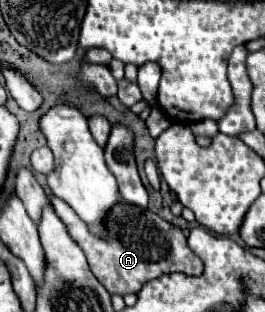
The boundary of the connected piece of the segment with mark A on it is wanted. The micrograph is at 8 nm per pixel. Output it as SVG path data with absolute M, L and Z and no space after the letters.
M52 197L52 205L56 209L56 215L68 227L72 239L84 249L92 273L112 295L114 293L116 295L138 293L144 283L148 283L164 273L180 271L186 275L202 275L202 271L204 271L202 261L188 247L188 241L186 241L182 229L160 219L158 215L154 215L148 209L140 209L140 207L128 205L128 203L116 205L106 221L108 239L100 239L88 231L84 221L62 199Z

